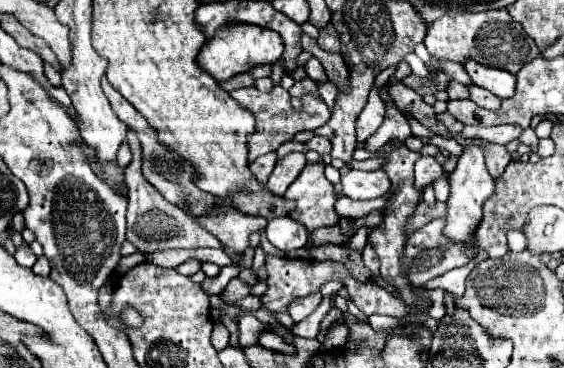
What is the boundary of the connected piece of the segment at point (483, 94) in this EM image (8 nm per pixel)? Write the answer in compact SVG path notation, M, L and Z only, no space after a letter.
M469 87L469 91L471 91L471 99L479 107L491 109L491 111L499 111L499 107L501 107L501 99L499 97L495 97L493 93L489 93L487 89L481 89L481 87Z

